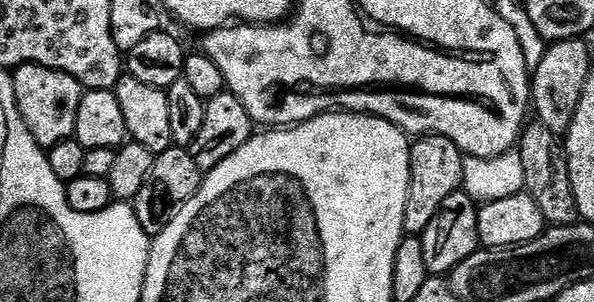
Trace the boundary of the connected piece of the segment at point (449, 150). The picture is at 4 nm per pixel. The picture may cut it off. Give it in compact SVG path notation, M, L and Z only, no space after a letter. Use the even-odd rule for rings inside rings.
M427 135L419 137L411 145L408 161L412 167L412 181L408 187L408 205L404 211L404 226L409 233L423 233L424 227L434 214L450 198L450 194L461 191L464 182L464 162L460 148L445 136Z

